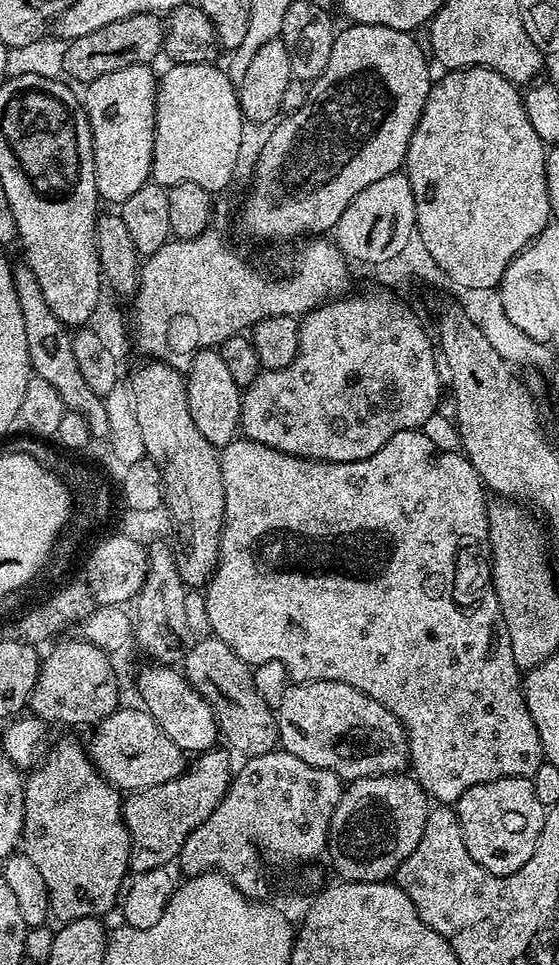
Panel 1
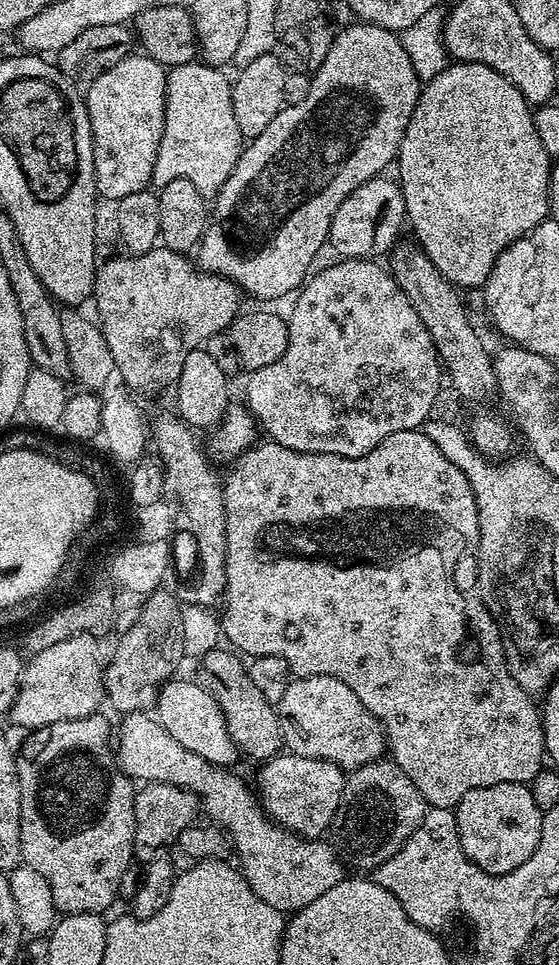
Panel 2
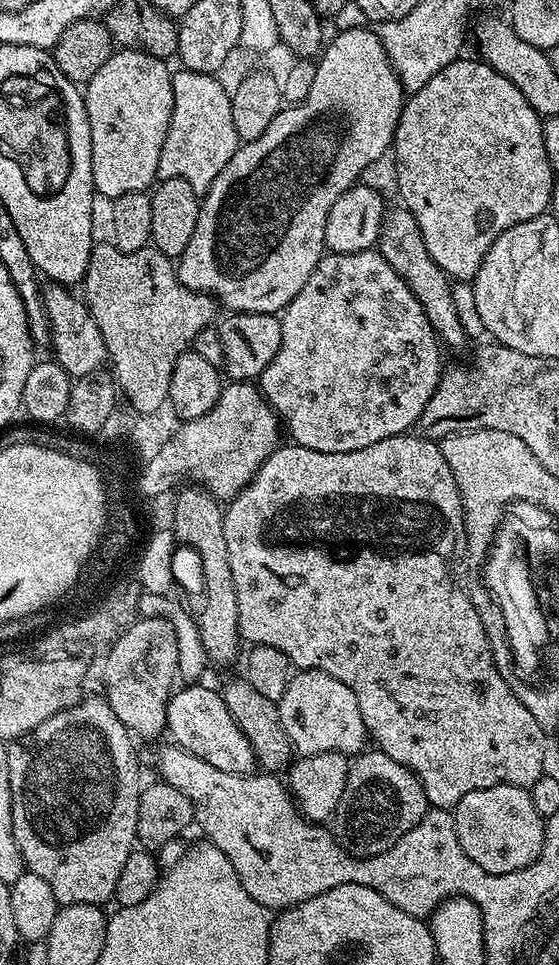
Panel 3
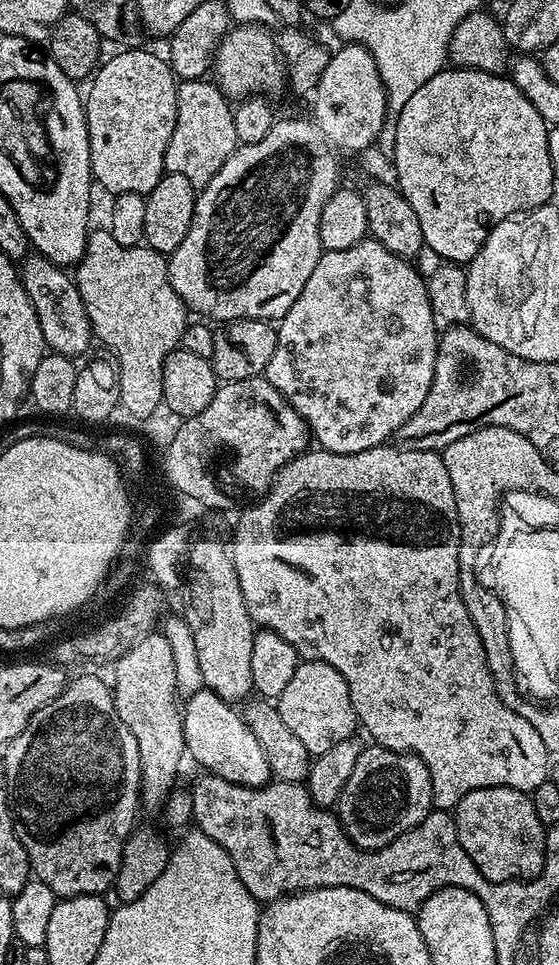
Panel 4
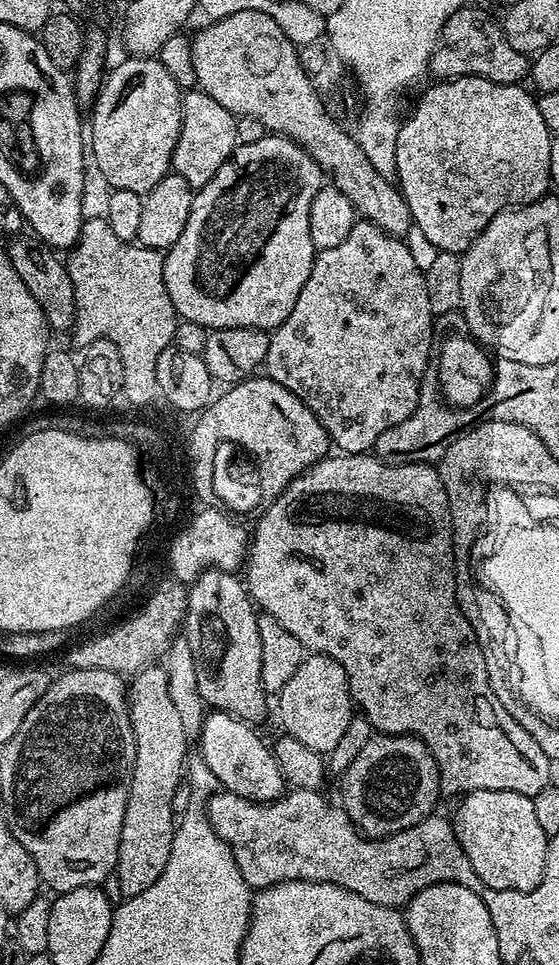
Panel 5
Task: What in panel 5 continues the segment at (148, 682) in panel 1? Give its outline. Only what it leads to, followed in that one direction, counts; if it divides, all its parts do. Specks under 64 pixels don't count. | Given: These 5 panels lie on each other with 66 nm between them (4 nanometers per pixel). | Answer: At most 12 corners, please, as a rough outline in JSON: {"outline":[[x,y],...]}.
{"outline":[[209,711],[198,755],[223,791],[264,804],[286,785],[271,747]]}

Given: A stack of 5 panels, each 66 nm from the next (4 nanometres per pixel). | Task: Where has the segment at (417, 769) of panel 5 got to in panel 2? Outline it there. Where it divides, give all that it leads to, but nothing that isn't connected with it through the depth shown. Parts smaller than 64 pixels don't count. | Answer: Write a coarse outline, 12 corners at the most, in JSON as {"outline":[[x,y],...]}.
{"outline":[[391,759],[347,773],[330,840],[349,869],[402,850],[425,811]]}

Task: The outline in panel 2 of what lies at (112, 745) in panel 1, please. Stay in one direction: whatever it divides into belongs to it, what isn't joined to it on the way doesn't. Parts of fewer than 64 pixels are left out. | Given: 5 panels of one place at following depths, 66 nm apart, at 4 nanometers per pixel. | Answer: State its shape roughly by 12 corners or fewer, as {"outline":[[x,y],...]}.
{"outline":[[147,711],[118,724],[133,782],[193,792],[274,910],[346,879],[327,839],[280,827],[240,776]]}

